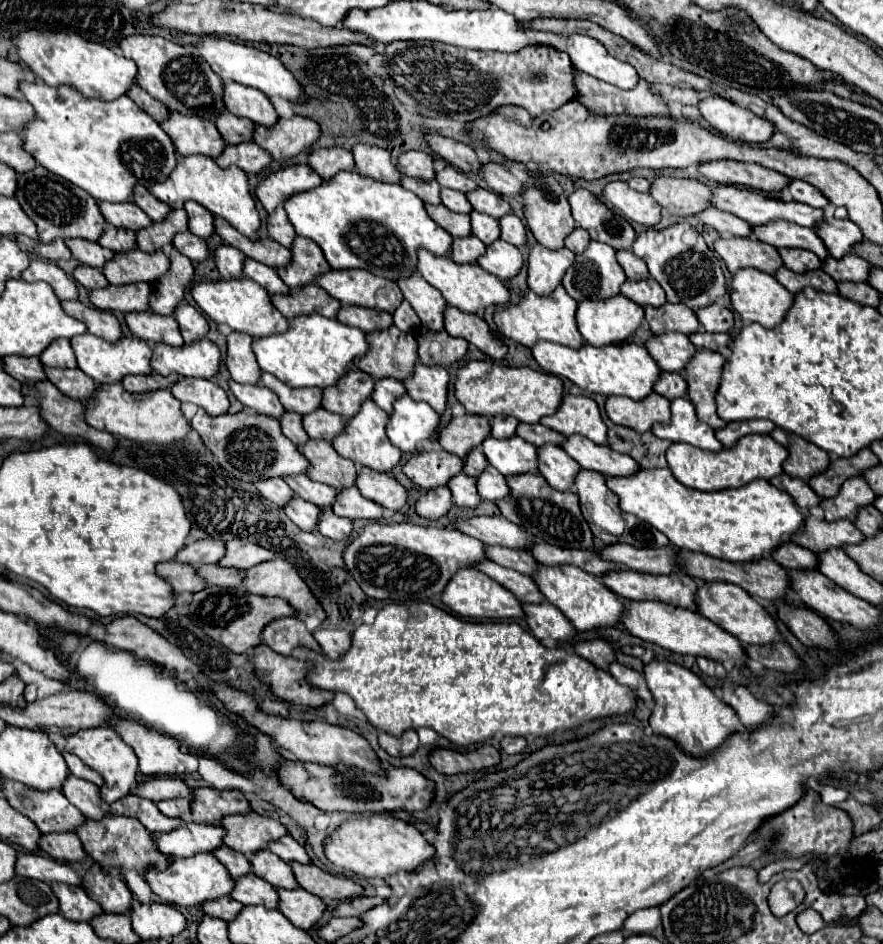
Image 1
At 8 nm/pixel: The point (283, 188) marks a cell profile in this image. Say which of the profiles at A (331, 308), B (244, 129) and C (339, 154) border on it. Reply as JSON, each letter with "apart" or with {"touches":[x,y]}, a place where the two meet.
{"A":"apart","B":"apart","C":{"touches":[315,171]}}

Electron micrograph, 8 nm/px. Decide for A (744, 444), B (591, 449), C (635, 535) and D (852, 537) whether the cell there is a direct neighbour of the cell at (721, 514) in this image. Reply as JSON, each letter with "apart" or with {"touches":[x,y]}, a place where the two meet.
{"A":{"touches":[712,490]},"B":{"touches":[623,476]},"C":{"touches":[651,524]},"D":{"touches":[801,527]}}

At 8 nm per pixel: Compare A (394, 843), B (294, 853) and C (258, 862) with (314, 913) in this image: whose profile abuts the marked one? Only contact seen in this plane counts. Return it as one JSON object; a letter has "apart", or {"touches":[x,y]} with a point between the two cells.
{"A":"apart","B":"apart","C":{"touches":[286,888]}}

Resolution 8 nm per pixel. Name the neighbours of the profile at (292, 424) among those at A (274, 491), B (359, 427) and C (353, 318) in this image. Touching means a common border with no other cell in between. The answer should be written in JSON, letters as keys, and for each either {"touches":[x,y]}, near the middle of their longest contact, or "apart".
{"A":"apart","B":"apart","C":"apart"}

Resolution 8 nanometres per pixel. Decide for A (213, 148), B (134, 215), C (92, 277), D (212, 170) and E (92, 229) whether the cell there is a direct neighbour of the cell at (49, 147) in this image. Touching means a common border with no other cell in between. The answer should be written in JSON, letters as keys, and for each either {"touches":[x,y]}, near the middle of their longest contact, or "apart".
{"A":{"touches":[170,138]},"B":{"touches":[114,201]},"C":"apart","D":{"touches":[167,175]},"E":{"touches":[68,181]}}

